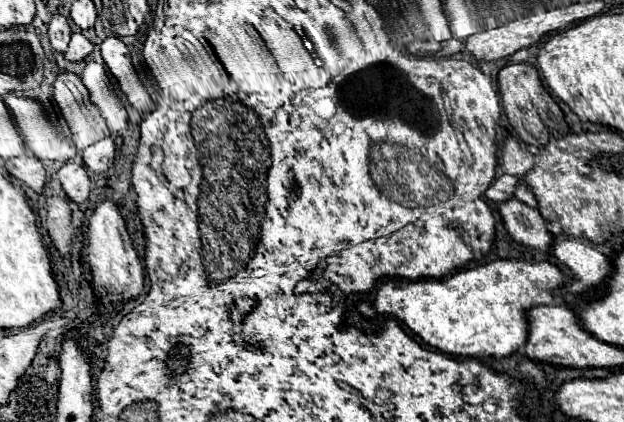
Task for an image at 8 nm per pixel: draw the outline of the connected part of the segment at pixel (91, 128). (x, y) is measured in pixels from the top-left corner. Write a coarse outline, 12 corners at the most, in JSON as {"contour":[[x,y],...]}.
{"contour":[[60,74],[54,100],[82,152],[110,136],[86,86]]}

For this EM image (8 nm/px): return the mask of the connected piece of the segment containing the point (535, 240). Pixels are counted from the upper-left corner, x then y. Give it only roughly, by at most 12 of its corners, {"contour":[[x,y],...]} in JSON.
{"contour":[[510,198],[500,206],[518,244],[552,250],[554,236],[538,208]]}

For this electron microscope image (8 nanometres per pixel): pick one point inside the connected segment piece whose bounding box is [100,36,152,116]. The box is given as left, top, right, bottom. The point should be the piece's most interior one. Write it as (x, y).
(116, 56)

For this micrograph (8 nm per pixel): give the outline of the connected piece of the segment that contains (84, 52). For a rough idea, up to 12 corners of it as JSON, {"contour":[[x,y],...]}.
{"contour":[[72,34],[64,52],[66,60],[78,62],[92,52],[90,40]]}

